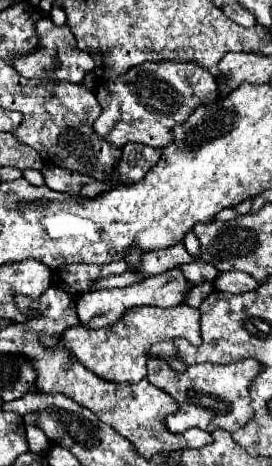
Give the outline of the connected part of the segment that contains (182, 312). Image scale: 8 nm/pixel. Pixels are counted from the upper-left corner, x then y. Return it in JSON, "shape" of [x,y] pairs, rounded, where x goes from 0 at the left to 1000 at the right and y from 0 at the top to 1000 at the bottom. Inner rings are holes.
{"shape":[[[654,655],[632,663],[581,663],[581,659],[507,659],[456,680],[456,693],[426,693],[426,702],[382,706],[324,706],[324,702],[257,702],[228,719],[235,745],[272,762],[309,788],[338,800],[368,805],[412,822],[507,822],[537,809],[537,770],[544,749],[559,736],[676,723],[706,740],[735,740],[735,672],[713,659]]]}

